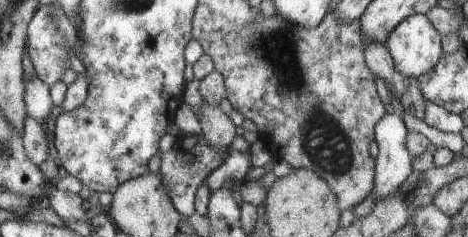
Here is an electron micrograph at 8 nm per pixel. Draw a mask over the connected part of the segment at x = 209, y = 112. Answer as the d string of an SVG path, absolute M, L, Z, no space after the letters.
M202 101L198 119L204 139L212 143L214 149L220 149L226 153L237 133L232 119L222 110L220 104L210 107L208 103Z

